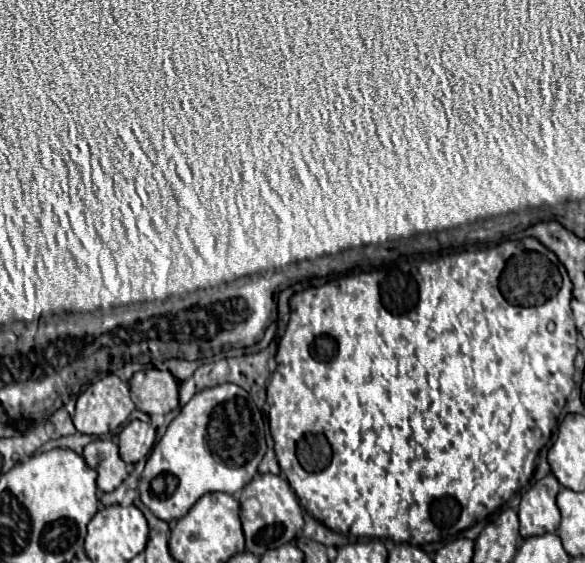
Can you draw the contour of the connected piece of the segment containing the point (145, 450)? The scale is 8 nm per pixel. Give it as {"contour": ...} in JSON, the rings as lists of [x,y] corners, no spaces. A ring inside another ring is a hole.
{"contour":[[[135,419],[129,421],[119,433],[119,455],[125,463],[131,465],[137,463],[145,455],[149,455],[153,445],[155,445],[155,429],[151,427],[151,423]]]}

